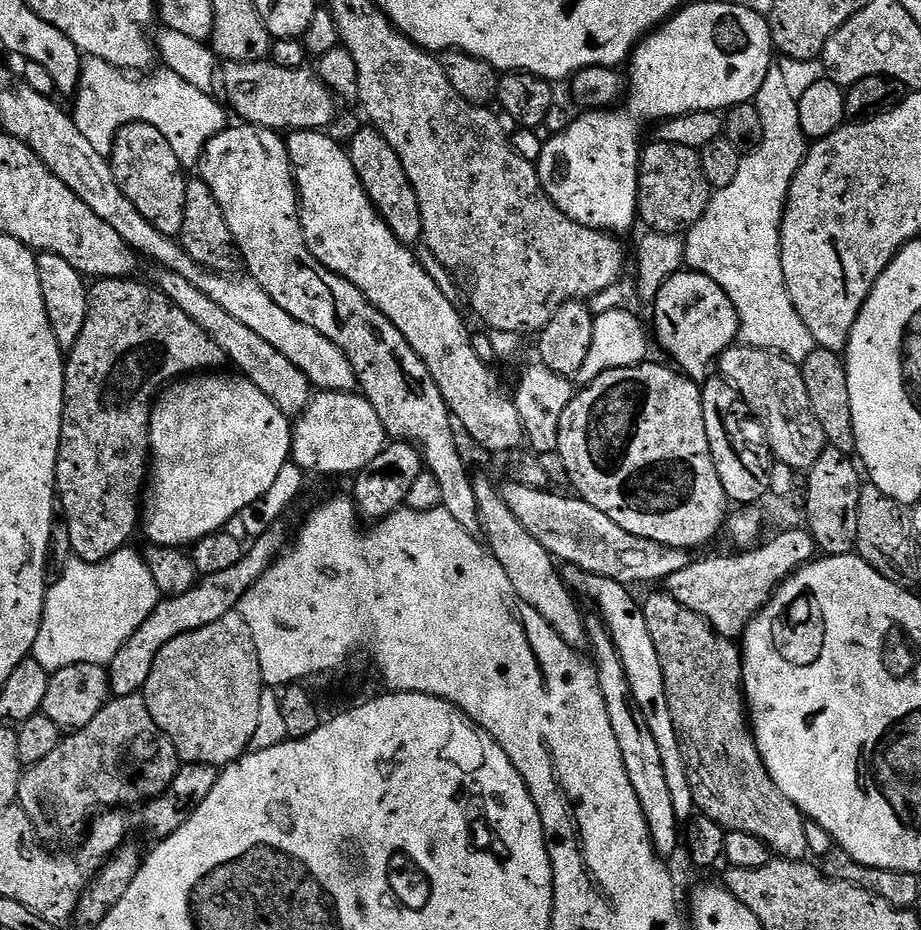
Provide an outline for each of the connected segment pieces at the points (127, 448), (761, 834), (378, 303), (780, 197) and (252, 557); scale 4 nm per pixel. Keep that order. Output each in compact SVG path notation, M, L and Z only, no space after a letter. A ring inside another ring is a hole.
M125 278L122 280L99 279L93 288L88 289L88 309L86 310L86 322L82 326L82 334L78 334L78 342L67 353L64 365L64 417L62 418L62 434L60 435L60 449L58 450L58 462L56 463L56 490L58 504L64 508L63 523L70 530L70 546L73 557L77 560L85 560L93 564L110 558L129 543L128 540L135 532L142 520L142 493L146 488L146 481L150 476L150 422L152 421L152 405L158 393L169 382L183 377L185 374L196 374L201 370L216 370L221 363L225 363L226 357L222 346L210 338L194 318L186 318L182 310L166 294L162 294L159 288L151 283L143 284L140 278Z
M660 590L653 596L643 597L642 607L646 618L646 626L650 629L650 639L654 641L654 650L658 650L658 662L662 662L662 674L666 678L666 698L670 701L670 718L674 718L674 730L678 734L678 746L682 750L686 774L692 787L693 805L703 815L709 816L714 822L721 824L727 831L754 834L754 838L762 838L762 842L766 842L766 846L771 848L777 857L803 861L809 855L806 817L798 810L798 806L794 806L794 802L790 802L790 798L786 798L786 794L782 794L782 790L778 790L778 786L774 786L774 778L770 778L770 774L758 754L758 746L755 738L752 737L752 725L748 719L748 709L744 698L744 658L741 645L737 641L722 638L703 618L694 614L694 610L688 610L686 606L682 606L682 602L678 602L673 596L669 596L667 591Z
M317 130L288 132L286 136L292 176L296 180L296 190L300 193L300 225L310 254L314 254L314 258L318 258L318 262L322 262L322 266L326 266L334 274L348 279L400 331L414 354L422 358L426 370L430 370L430 378L434 378L449 413L458 421L459 427L461 424L468 431L468 436L474 443L481 444L488 452L511 454L517 451L526 439L513 397L504 393L499 378L492 373L493 365L482 362L482 358L474 354L470 327L460 317L459 310L452 305L451 298L416 261L416 256L412 253L415 251L402 243L394 230L390 230L390 226L386 226L386 222L370 202L358 178L358 170L354 170L354 162L350 162L347 147L343 143L339 144L334 137L327 136L328 134L327 131Z
M774 66L758 90L754 101L762 118L762 142L745 155L730 186L715 189L706 214L698 225L700 232L699 271L705 272L734 302L740 319L739 343L767 352L778 352L800 366L818 345L806 330L806 322L794 310L782 274L780 223L788 201L788 191L807 154L810 141L798 118L797 97L792 96L788 76Z
M276 523L270 526L266 534L253 539L235 566L229 566L227 570L222 570L218 574L203 577L193 588L186 590L186 594L161 599L150 618L146 618L146 622L142 622L142 626L134 630L126 646L122 646L122 650L118 650L118 654L114 654L112 661L106 665L112 696L135 696L143 693L146 678L150 678L150 670L154 670L154 658L158 658L166 642L174 642L174 638L190 630L202 630L202 626L211 626L213 622L226 618L226 614L237 611L242 598L256 585L258 578L262 578L262 574L270 570L276 557L289 547L290 532L288 536L283 526L283 523Z

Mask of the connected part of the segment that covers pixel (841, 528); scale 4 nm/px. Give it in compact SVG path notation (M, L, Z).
M828 446L818 462L807 469L806 475L809 480L809 494L804 508L808 516L806 527L817 549L825 556L853 555L858 542L858 498L862 487L862 472L857 461L851 455Z

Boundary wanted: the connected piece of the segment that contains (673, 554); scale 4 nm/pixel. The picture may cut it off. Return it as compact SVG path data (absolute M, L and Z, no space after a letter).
M511 482L505 483L505 485L502 488L502 495L506 506L510 506L510 514L514 514L514 518L518 518L518 522L522 522L522 526L526 526L526 530L530 530L530 534L534 534L534 538L538 538L538 542L542 542L542 546L546 546L546 550L553 558L560 562L565 560L563 562L565 565L580 568L595 576L617 580L619 584L625 586L632 586L632 583L644 584L647 580L667 581L670 574L678 574L678 570L686 570L686 566L690 562L689 553L685 549L667 548L658 542L638 538L634 534L622 530L622 526L618 526L618 522L606 518L606 514L602 514L602 510L594 510L594 506L590 506L590 502L581 500L575 494L559 496L558 493L552 492L553 490L548 488L531 488Z

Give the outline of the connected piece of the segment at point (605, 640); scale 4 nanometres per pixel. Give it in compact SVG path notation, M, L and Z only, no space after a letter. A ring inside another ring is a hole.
M588 614L585 615L584 625L588 635L586 648L587 651L592 651L590 659L596 670L602 698L606 702L606 714L614 729L618 751L622 754L622 766L626 766L626 778L630 778L630 786L634 786L634 794L638 794L638 806L642 808L642 818L646 818L653 850L661 858L669 858L668 856L675 854L676 847L681 847L682 820L677 816L674 801L670 798L670 786L666 783L666 770L662 766L658 742L650 725L646 723L642 710L638 710L638 702L634 702L626 669L622 667L622 658L618 658L618 646L614 646L614 638L610 638L610 630L604 625L604 619L598 614Z

